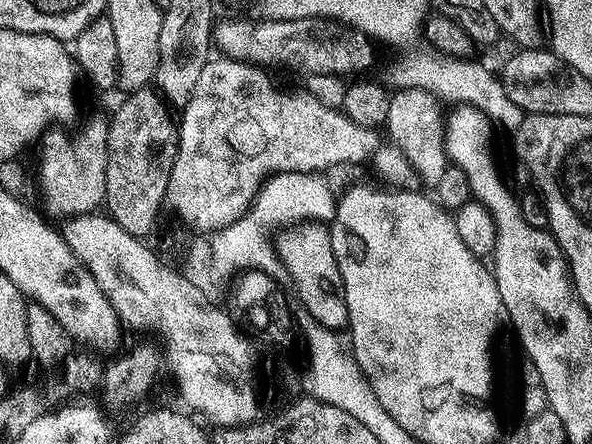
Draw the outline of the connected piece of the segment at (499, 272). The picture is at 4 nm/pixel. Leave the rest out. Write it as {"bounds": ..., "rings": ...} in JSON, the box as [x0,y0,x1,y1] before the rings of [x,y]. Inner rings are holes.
{"bounds":[443,104,575,317],"rings":[[[456,104],[451,114],[446,114],[443,131],[443,147],[447,150],[447,160],[465,174],[471,188],[471,196],[482,208],[491,215],[491,222],[495,224],[495,265],[493,272],[495,281],[515,281],[519,289],[511,293],[511,297],[531,297],[535,301],[535,309],[543,309],[543,313],[551,313],[555,317],[555,309],[563,313],[567,305],[571,305],[571,298],[575,296],[573,289],[567,293],[569,280],[569,266],[567,258],[559,250],[559,245],[546,228],[534,229],[523,218],[519,205],[513,194],[507,190],[499,169],[495,166],[495,157],[491,154],[491,129],[493,122],[475,106]]]}

